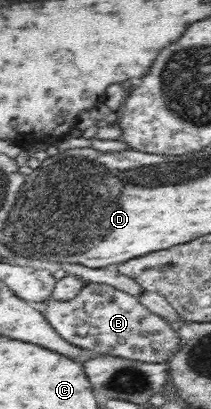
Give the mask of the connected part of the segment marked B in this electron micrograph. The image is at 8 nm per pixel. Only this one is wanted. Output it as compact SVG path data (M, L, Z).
M87 283L70 301L50 298L43 314L62 339L97 355L142 363L168 363L182 347L176 326L142 305L136 296L108 284Z

